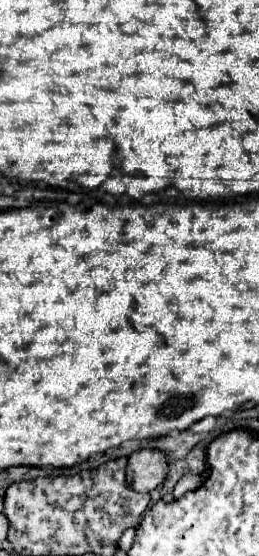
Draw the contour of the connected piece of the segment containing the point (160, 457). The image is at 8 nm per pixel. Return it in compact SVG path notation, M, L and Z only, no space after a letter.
M142 448L134 452L128 458L128 462L130 462L130 466L126 468L128 484L136 492L152 492L166 480L170 472L168 454L156 448Z

